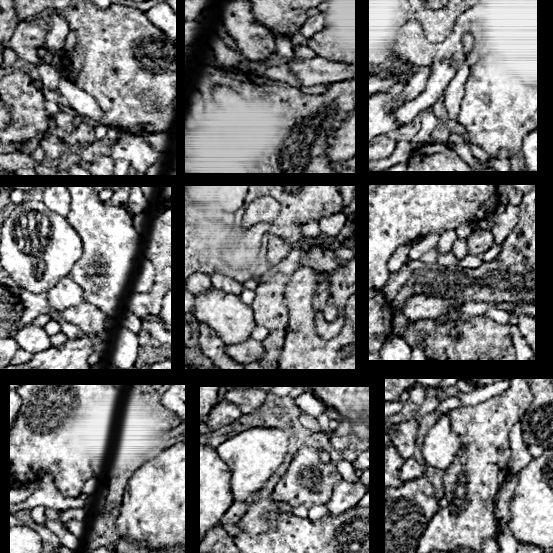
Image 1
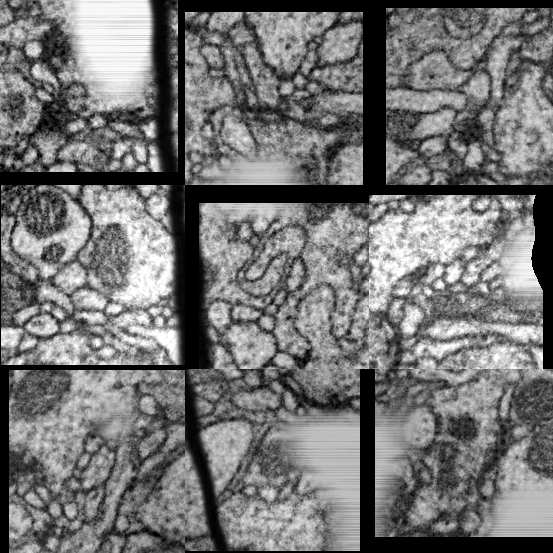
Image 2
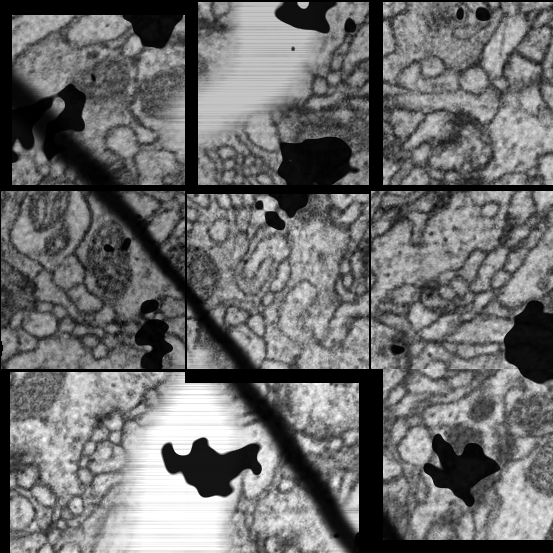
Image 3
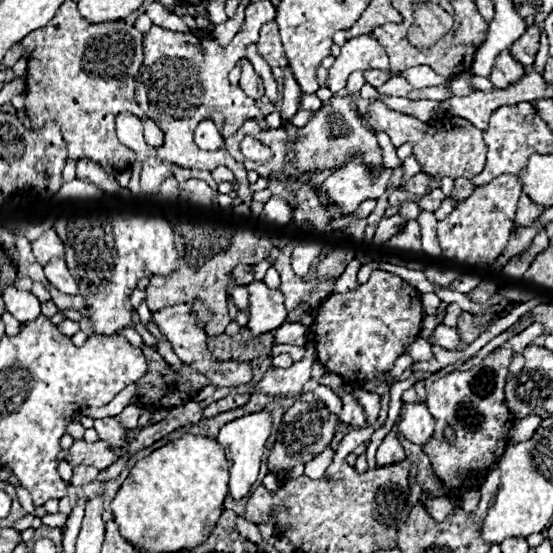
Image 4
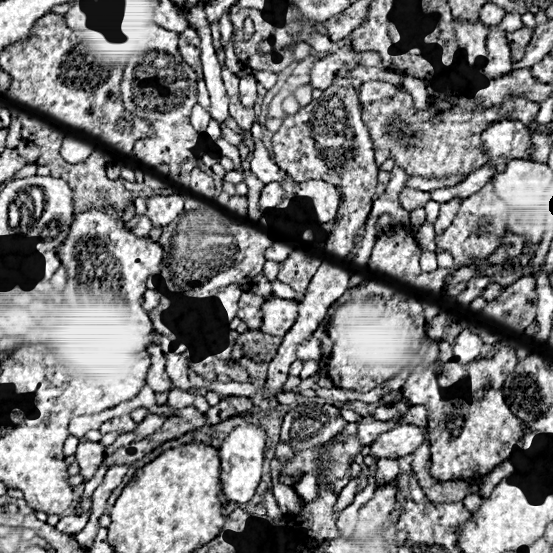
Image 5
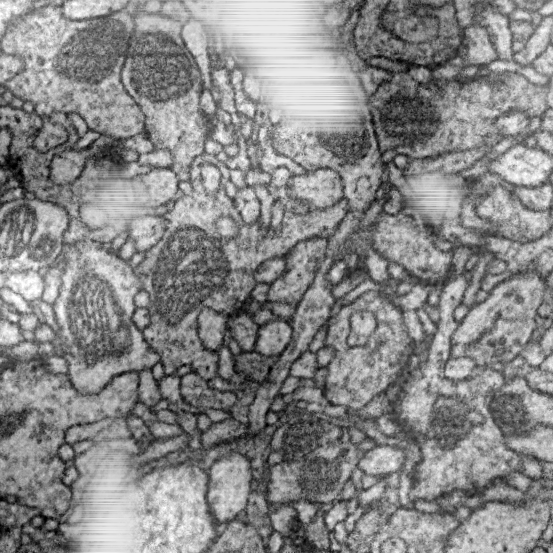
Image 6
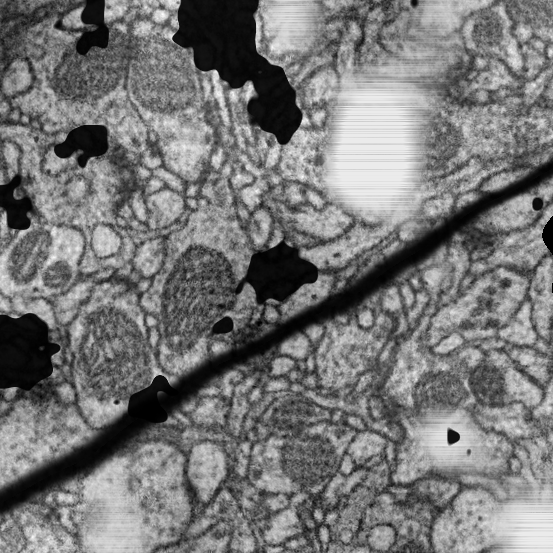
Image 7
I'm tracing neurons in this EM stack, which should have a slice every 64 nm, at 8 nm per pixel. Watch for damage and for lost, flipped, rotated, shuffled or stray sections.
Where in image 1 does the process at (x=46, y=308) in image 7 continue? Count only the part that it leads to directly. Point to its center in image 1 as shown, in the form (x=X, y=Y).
(x=66, y=295)

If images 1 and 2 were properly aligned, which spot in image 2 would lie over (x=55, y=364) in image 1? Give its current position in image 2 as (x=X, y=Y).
(x=65, y=348)

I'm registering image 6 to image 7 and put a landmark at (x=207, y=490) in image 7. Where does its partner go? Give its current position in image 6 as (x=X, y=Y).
(x=223, y=518)

